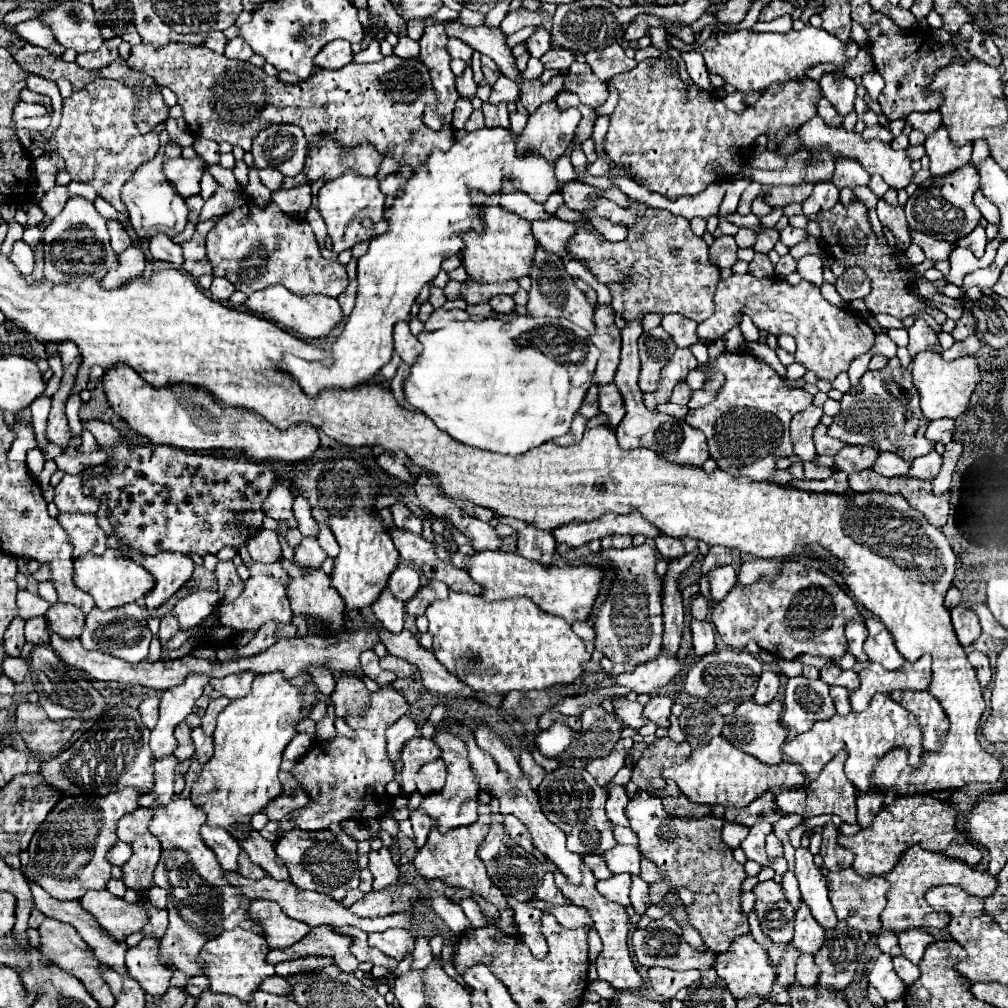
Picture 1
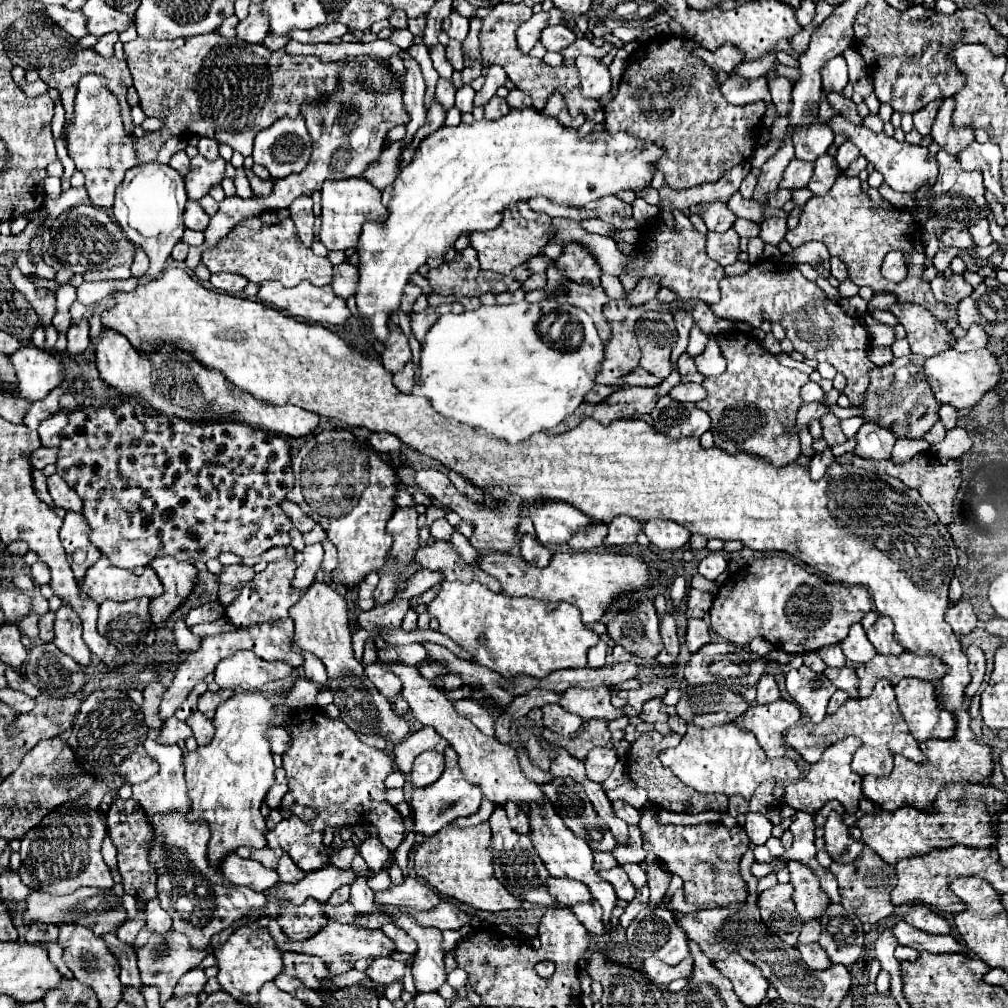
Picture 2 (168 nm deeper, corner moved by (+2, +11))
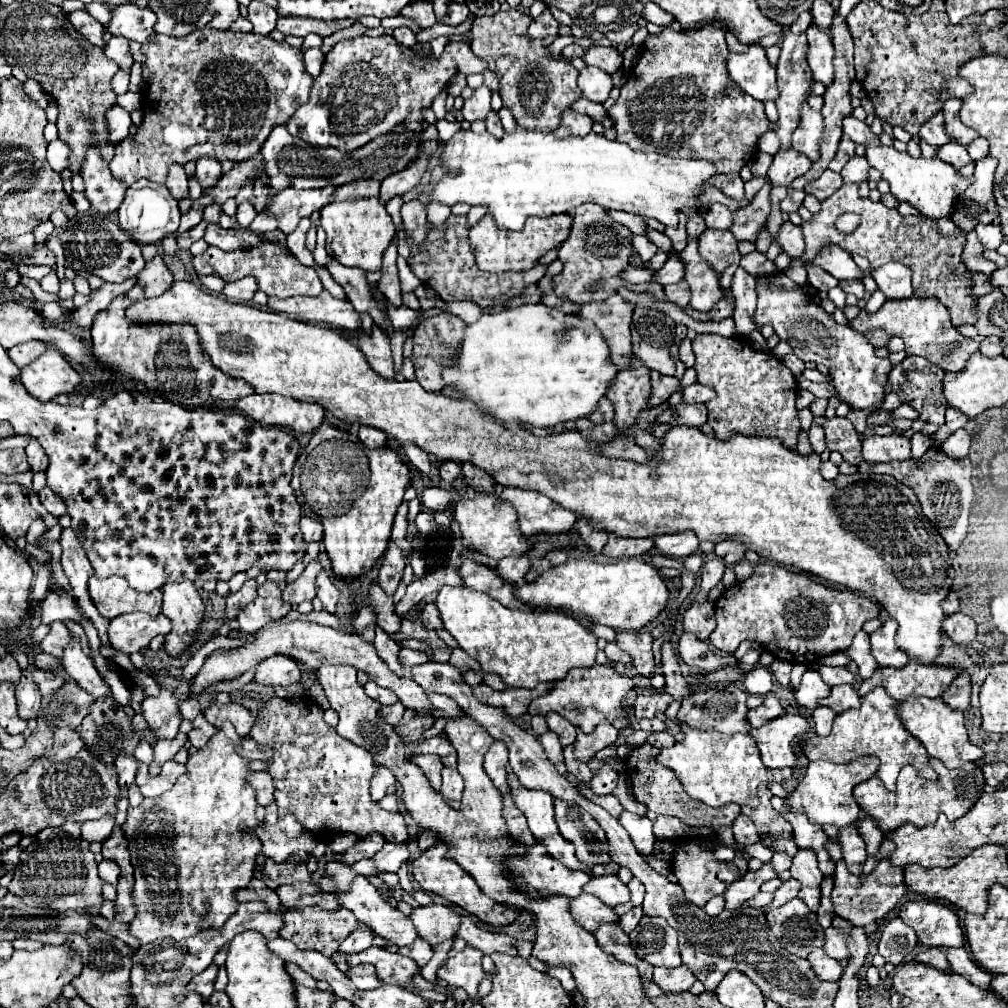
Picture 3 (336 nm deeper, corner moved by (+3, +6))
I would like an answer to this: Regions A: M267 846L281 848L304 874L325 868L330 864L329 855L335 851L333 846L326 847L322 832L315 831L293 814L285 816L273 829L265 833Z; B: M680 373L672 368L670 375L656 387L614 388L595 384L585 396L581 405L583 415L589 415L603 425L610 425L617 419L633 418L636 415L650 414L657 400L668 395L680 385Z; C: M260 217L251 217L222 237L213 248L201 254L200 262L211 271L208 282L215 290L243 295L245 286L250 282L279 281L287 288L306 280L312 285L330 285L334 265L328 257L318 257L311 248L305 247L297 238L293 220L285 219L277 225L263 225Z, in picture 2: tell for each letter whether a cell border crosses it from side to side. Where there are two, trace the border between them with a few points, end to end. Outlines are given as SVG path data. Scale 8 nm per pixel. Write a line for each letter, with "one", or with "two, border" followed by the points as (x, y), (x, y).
A: one
B: two, border (617, 389), (598, 403), (585, 402)
C: two, border (211, 274), (220, 271), (234, 272), (242, 274), (249, 282)

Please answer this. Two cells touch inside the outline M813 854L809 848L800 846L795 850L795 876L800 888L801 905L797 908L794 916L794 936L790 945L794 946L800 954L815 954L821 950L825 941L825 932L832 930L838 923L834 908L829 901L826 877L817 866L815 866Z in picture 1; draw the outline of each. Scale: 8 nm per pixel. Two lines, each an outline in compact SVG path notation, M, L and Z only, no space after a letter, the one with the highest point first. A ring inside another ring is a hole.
M800 846L795 850L795 876L800 888L802 901L821 929L832 930L838 923L834 908L829 901L826 877L815 866L813 854L809 848Z
M802 901L794 916L794 936L790 945L800 954L815 954L821 950L825 941L825 929L811 915L811 911Z

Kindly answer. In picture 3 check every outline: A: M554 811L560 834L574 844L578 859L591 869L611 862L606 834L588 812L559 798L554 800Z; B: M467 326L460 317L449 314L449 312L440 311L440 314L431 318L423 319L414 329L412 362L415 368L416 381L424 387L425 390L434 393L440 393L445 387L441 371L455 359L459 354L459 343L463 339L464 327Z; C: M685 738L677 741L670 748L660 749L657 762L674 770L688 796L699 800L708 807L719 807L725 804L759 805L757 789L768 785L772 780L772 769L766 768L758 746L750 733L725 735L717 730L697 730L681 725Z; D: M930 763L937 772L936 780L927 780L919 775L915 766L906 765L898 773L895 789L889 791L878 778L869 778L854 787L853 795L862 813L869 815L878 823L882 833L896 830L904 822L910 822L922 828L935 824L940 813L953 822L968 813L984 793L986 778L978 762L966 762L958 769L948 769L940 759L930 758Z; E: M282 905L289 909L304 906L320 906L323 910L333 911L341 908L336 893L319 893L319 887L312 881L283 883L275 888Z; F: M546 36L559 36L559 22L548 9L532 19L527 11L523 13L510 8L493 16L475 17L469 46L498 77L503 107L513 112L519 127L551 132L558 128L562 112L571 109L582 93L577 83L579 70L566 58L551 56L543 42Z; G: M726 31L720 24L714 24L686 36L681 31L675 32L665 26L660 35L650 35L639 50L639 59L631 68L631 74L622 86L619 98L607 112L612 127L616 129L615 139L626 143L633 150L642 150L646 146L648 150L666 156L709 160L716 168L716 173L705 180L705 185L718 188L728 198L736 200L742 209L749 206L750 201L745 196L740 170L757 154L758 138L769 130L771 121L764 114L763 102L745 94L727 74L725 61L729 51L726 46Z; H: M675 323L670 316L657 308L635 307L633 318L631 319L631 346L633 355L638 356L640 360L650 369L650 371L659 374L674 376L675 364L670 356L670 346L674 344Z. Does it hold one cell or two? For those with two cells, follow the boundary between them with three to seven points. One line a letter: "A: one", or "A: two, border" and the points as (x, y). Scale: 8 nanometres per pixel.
A: one
B: one
C: one
D: one
E: one
F: two, border (532, 19), (527, 27), (527, 35), (530, 38), (542, 39)
G: one
H: one

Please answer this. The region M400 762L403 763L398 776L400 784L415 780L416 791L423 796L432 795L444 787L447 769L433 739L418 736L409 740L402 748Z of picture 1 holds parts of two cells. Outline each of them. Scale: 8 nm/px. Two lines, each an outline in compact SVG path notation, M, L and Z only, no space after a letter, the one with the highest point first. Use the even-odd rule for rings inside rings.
M418 736L405 743L401 751L400 762L403 769L398 776L400 784L405 784L407 780L414 780L423 764L440 757L440 748L434 744L433 739Z
M441 757L423 764L414 777L416 791L423 796L439 792L446 782L447 769Z

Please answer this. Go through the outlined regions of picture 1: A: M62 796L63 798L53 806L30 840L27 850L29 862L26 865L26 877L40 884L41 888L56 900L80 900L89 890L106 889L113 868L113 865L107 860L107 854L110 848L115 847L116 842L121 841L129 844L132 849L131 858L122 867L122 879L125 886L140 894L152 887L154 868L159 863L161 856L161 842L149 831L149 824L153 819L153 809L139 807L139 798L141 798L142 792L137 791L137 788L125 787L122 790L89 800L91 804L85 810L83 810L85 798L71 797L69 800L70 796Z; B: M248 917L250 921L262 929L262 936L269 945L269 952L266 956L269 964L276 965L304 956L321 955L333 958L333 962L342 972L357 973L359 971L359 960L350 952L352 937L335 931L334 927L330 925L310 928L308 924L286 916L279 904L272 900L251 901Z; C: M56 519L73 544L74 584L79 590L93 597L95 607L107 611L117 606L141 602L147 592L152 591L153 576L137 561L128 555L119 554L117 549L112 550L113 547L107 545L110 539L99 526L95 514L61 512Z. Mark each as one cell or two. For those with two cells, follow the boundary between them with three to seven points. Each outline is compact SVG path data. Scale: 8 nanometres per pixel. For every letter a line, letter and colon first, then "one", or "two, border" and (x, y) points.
A: two, border (140, 807), (124, 815), (117, 822), (116, 836), (118, 840)
B: two, border (310, 928), (302, 938), (287, 947), (273, 947), (269, 949)
C: two, border (109, 546), (101, 554), (88, 552), (74, 559)

